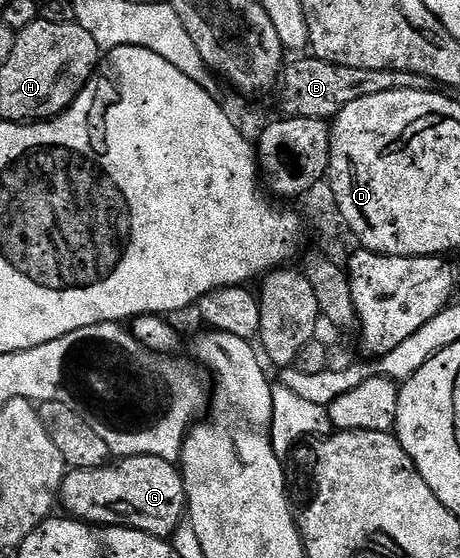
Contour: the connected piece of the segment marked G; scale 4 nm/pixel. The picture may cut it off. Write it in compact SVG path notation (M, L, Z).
M140 454L134 458L121 458L116 464L91 468L90 470L70 469L61 485L60 505L65 505L64 513L82 522L95 526L129 526L142 530L156 538L172 539L173 533L187 518L185 478L174 463L159 456Z

